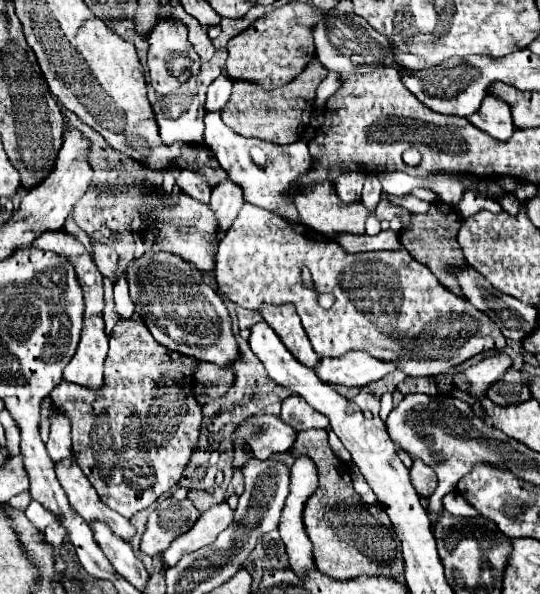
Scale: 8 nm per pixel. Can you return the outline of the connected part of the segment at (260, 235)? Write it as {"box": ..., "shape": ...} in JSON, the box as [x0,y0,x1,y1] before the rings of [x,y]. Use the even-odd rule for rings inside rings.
{"box":[215,203,505,377],"shape":[[[245,203],[237,215],[237,219],[233,221],[233,227],[227,231],[227,235],[221,239],[219,243],[219,249],[217,249],[217,255],[215,255],[215,275],[217,275],[217,287],[221,293],[225,293],[233,303],[245,307],[247,311],[261,311],[261,305],[263,303],[269,303],[269,305],[285,305],[285,303],[293,303],[295,309],[297,309],[297,315],[301,317],[301,323],[303,323],[303,329],[307,331],[307,337],[315,349],[317,355],[321,357],[339,357],[347,351],[355,351],[355,349],[361,349],[361,351],[367,351],[369,355],[381,359],[381,361],[391,361],[395,363],[405,375],[419,375],[419,377],[435,377],[439,373],[445,373],[447,369],[483,353],[483,351],[501,351],[505,347],[505,337],[501,333],[501,329],[495,325],[495,323],[467,323],[465,315],[467,315],[467,309],[463,309],[463,323],[461,323],[461,299],[457,295],[453,295],[451,291],[447,291],[437,279],[435,275],[421,263],[417,263],[403,247],[397,249],[397,251],[373,251],[373,253],[345,253],[335,241],[331,241],[329,237],[323,237],[321,233],[301,225],[301,223],[281,223],[283,219],[279,219],[277,215],[269,215],[269,211],[261,209],[261,207],[253,207],[249,203]],[[307,267],[311,271],[311,281],[313,281],[313,287],[307,287],[301,279],[301,269]],[[321,293],[333,293],[337,297],[335,305],[331,309],[323,309],[317,301],[317,297]]]}

